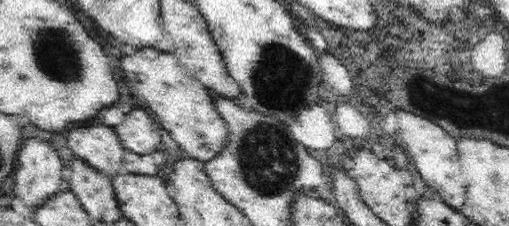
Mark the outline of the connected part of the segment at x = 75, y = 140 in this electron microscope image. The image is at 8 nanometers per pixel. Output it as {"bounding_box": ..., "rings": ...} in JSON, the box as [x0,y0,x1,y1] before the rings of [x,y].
{"bounding_box":[66,124,126,181],"rings":[[[100,124],[81,130],[75,128],[66,145],[76,158],[86,162],[96,174],[107,180],[112,181],[123,172],[126,153],[113,128]]]}

